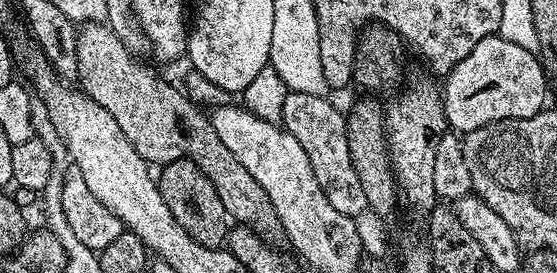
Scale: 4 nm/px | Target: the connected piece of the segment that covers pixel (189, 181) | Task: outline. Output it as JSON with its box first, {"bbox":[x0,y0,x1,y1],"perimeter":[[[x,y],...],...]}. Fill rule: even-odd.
{"bbox":[157,156,229,247],"perimeter":[[[182,156],[166,163],[160,170],[163,171],[157,174],[159,191],[165,204],[169,204],[169,212],[173,212],[177,224],[181,224],[181,228],[185,228],[185,232],[203,246],[222,247],[227,241],[229,219],[221,204],[221,196],[217,196],[217,188],[213,188],[205,172],[201,172],[201,168],[197,168],[190,158]]]}

